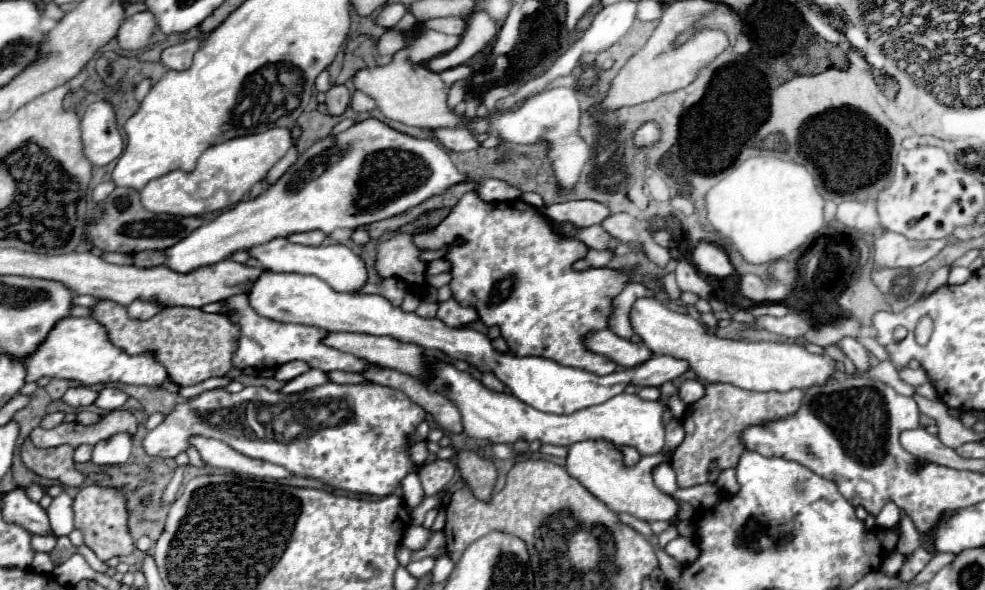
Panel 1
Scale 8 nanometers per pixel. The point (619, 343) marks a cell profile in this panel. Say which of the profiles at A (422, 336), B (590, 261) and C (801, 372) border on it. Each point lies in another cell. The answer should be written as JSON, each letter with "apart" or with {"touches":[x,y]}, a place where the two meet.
{"A":{"touches":[636,366]},"B":"apart","C":{"touches":[647,348]}}

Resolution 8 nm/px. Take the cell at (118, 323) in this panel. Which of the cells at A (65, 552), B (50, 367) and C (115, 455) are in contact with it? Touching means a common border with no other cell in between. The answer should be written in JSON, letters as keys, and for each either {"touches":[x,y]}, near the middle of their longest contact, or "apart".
{"A":"apart","B":{"touches":[127,351]},"C":"apart"}

